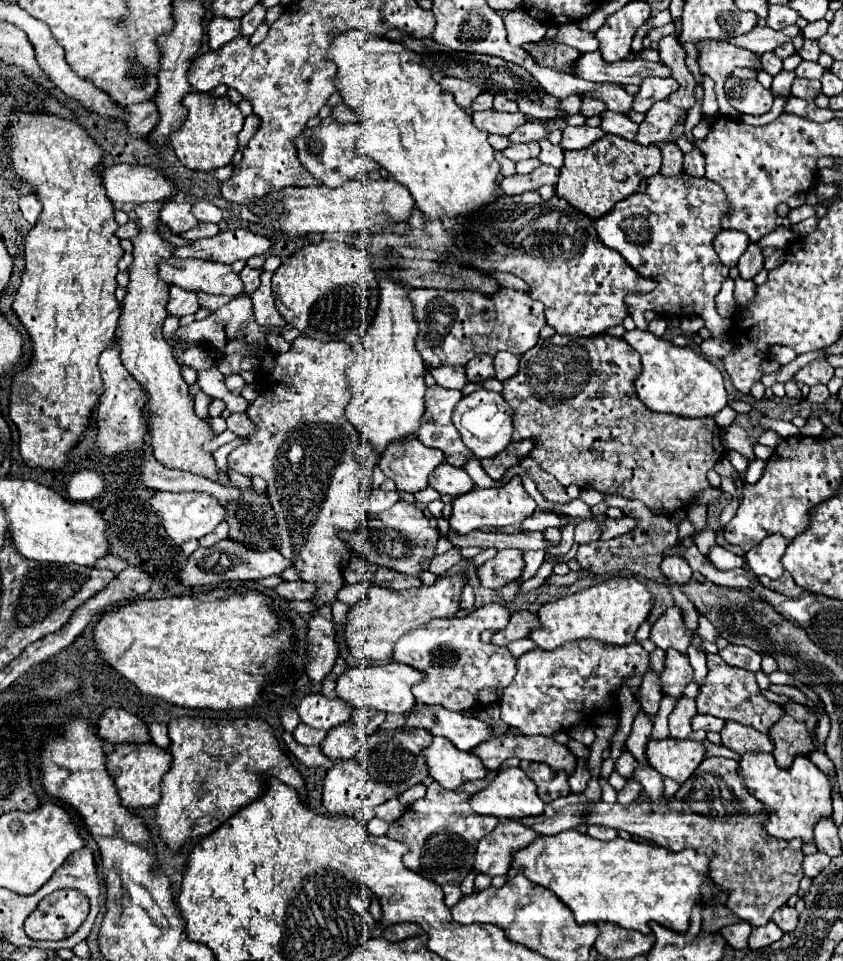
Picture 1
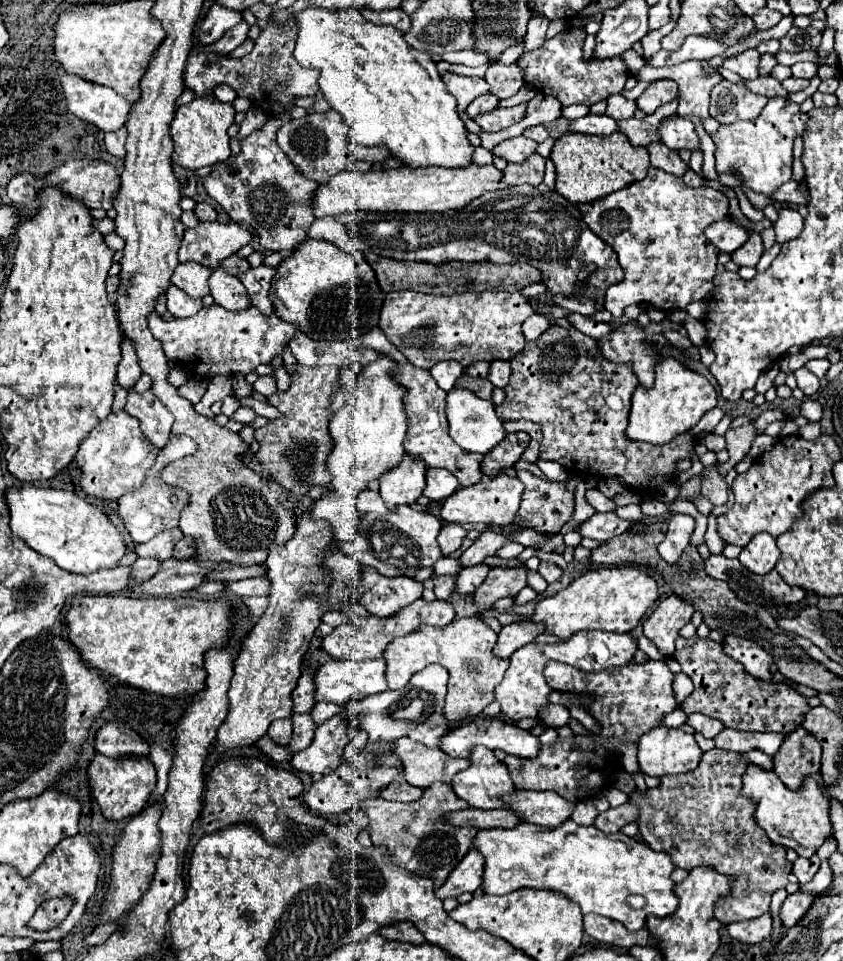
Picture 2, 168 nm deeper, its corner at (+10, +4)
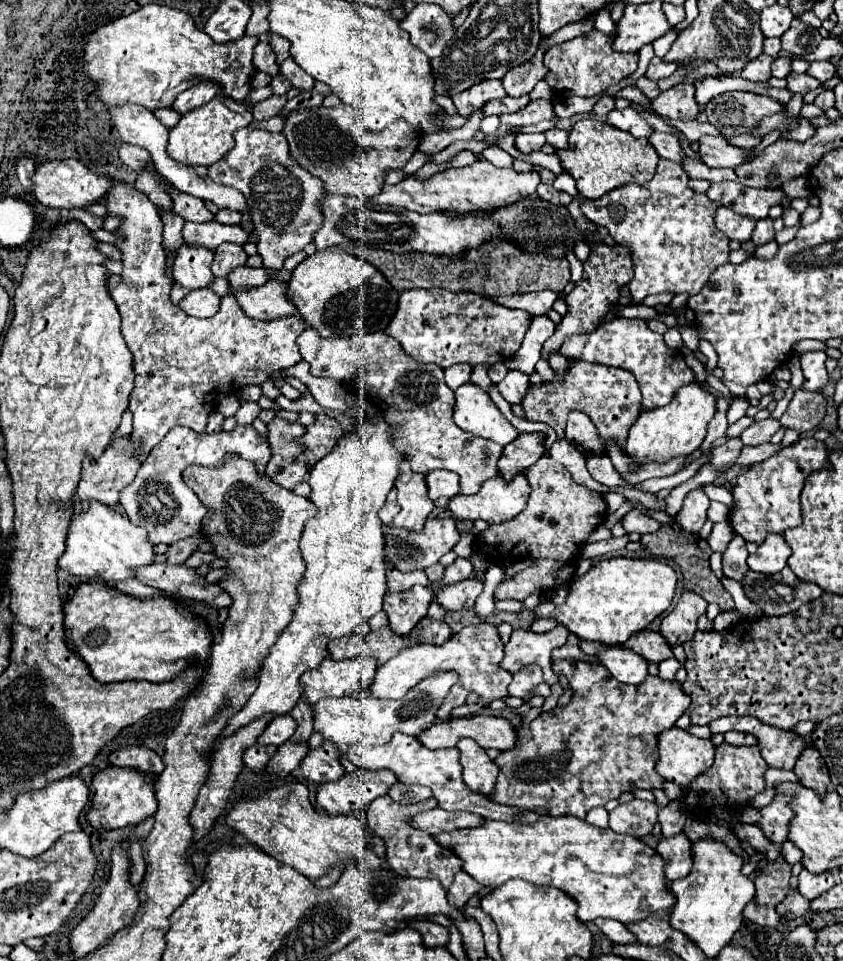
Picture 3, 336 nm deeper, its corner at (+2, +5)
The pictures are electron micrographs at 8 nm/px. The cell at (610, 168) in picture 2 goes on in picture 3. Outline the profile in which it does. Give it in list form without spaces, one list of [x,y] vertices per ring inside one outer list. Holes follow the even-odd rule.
[[[596,119],[578,121],[570,131],[570,147],[558,151],[558,157],[564,169],[574,177],[582,197],[602,197],[628,183],[648,183],[654,177],[660,159],[646,139],[636,139],[630,133]]]

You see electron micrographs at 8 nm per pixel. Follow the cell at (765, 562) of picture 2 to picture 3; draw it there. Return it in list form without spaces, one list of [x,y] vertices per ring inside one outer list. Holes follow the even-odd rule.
[[[770,533],[756,553],[748,555],[748,567],[750,571],[758,571],[758,573],[768,573],[768,575],[778,573],[786,567],[790,553],[792,551],[784,541],[784,537]]]

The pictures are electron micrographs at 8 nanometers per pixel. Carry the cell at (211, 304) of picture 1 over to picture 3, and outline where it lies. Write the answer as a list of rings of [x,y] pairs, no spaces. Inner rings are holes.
[[[182,243],[180,249],[174,253],[172,261],[174,281],[186,289],[208,287],[214,279],[210,271],[210,259],[214,259],[214,253],[210,249]]]

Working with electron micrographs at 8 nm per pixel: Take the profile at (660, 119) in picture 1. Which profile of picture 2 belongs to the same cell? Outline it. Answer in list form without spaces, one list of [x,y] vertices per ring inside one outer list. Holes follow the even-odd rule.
[[[668,116],[658,124],[656,130],[658,138],[662,144],[666,144],[668,148],[674,150],[696,150],[700,148],[698,144],[698,136],[694,132],[694,124],[690,120],[684,120],[680,116]]]

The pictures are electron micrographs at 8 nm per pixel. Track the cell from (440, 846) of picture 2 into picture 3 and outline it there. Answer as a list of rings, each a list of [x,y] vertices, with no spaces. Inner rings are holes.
[[[384,795],[384,797],[378,797],[376,801],[372,801],[372,805],[366,809],[366,813],[368,813],[370,829],[374,831],[374,835],[378,835],[386,843],[386,859],[398,875],[436,879],[442,883],[444,889],[448,889],[454,881],[454,875],[462,869],[460,859],[450,855],[448,851],[442,851],[436,845],[436,841],[432,839],[432,835],[428,835],[426,831],[418,831],[408,825],[410,817],[414,817],[416,813],[420,813],[424,809],[432,809],[432,807],[436,807],[434,799],[422,801],[416,805],[400,805],[400,803],[394,803],[388,795]]]

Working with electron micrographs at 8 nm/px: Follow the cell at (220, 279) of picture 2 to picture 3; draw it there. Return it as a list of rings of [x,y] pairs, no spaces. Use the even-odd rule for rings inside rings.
[[[270,279],[266,285],[258,289],[236,293],[236,299],[244,307],[246,315],[262,321],[272,321],[296,315],[296,307],[286,291],[288,291],[288,281]]]

